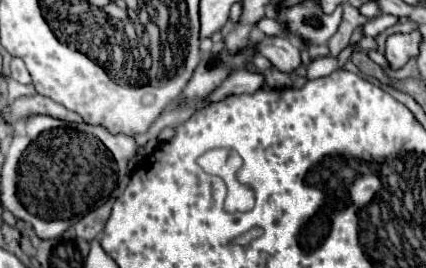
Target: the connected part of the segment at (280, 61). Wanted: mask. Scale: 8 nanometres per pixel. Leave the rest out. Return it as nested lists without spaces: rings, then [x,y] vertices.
[[[265,36],[255,44],[255,48],[281,72],[291,74],[297,66],[301,66],[299,48],[289,36]]]

